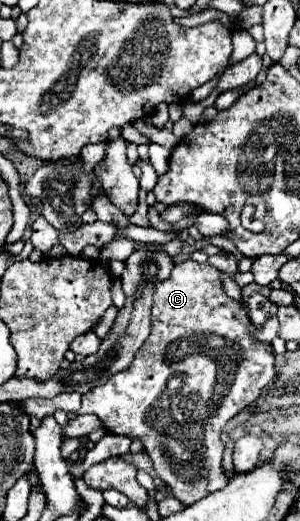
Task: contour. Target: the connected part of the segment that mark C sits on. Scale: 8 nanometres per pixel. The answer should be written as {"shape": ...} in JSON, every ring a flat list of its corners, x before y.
{"shape":[[187,259,175,265,169,279,157,283,151,307,151,333,137,351,131,367,113,375,105,385,87,391,75,413,97,415,109,433,127,435,131,439,137,437,151,457,157,477,169,485,171,493,183,505,193,505,211,489,227,485,227,477,221,473,221,431,231,417,257,401,273,379,273,347,255,339,253,325,249,323,241,301,233,301,225,295,215,267]]}

